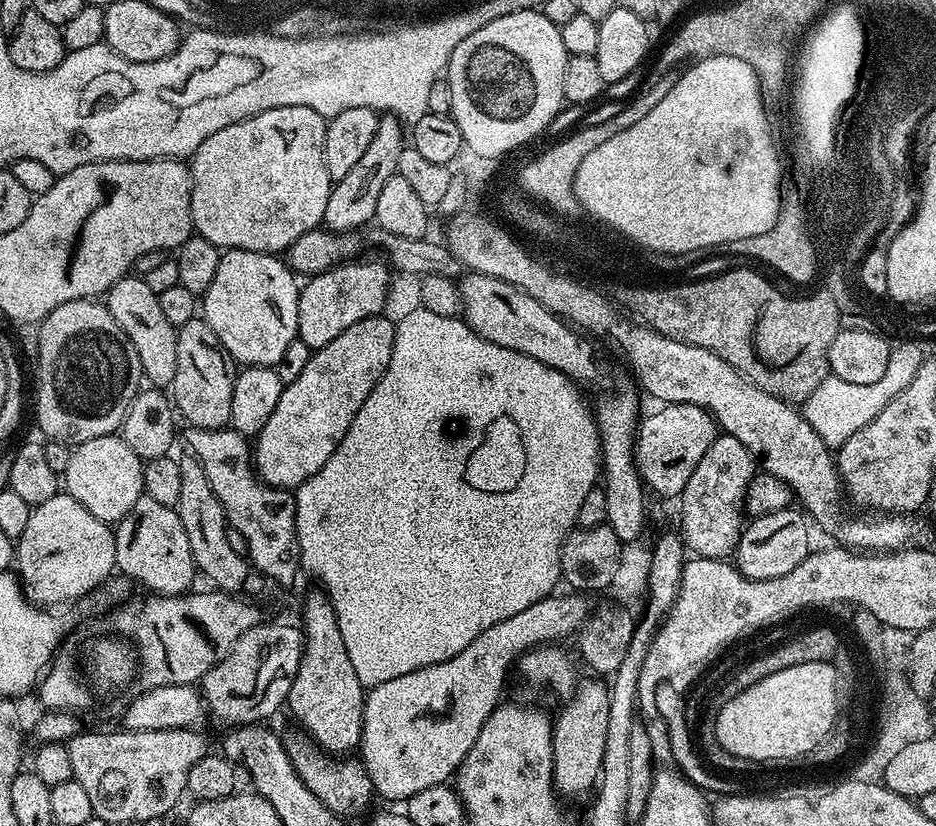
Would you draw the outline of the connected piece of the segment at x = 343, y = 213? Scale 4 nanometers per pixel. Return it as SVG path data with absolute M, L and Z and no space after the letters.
M391 114L381 115L378 130L374 130L374 138L370 146L366 146L362 158L358 158L358 163L352 167L350 174L346 174L346 178L333 183L332 193L326 202L323 227L330 232L355 233L360 230L356 228L363 224L371 225L376 218L381 191L386 187L386 182L390 182L390 178L396 175L398 154L402 154L405 146L406 132L401 121Z

